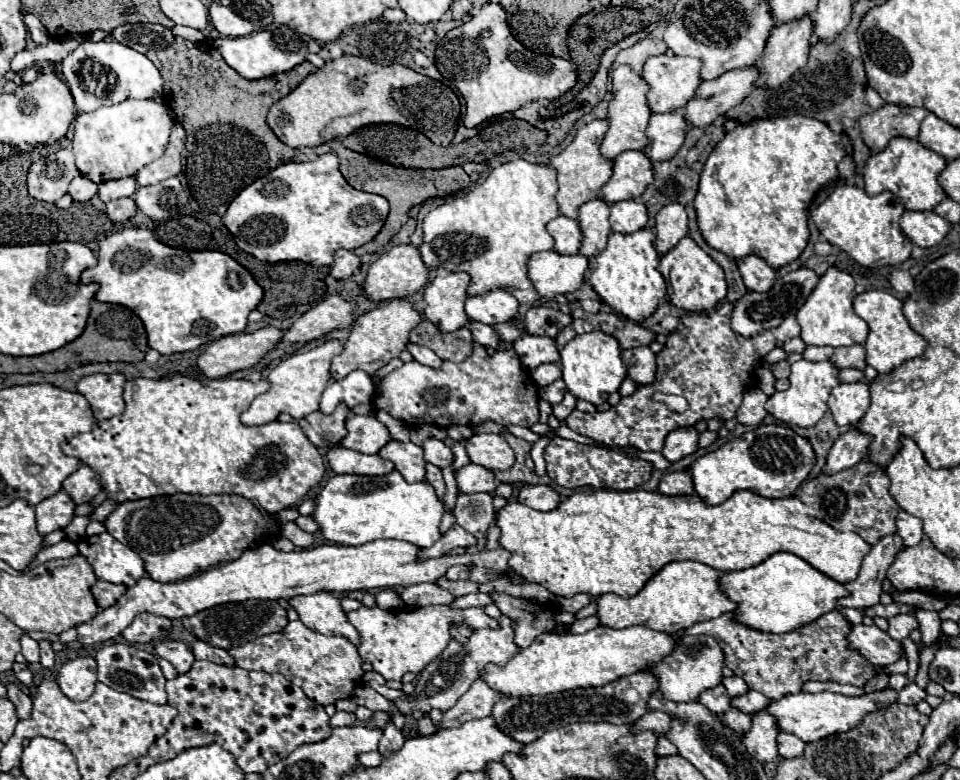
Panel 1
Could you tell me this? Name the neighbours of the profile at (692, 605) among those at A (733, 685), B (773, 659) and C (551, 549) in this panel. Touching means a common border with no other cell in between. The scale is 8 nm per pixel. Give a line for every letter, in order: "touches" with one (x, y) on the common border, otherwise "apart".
A: apart
B: touches (708, 619)
C: touches (657, 571)

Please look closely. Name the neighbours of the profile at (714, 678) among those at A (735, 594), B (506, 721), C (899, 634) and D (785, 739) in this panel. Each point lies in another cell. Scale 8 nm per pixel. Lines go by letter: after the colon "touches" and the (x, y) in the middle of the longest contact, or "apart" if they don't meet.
A: apart
B: touches (653, 677)
C: apart
D: apart

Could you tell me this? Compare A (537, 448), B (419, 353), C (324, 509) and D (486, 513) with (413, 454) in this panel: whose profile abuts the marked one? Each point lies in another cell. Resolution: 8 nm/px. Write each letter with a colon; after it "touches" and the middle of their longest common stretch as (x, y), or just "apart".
A: apart
B: apart
C: touches (405, 479)
D: apart

